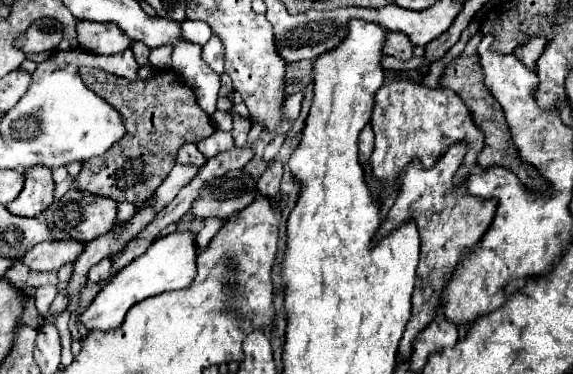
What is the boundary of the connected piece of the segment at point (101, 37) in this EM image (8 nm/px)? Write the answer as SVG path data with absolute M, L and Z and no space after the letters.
M78 21L78 43L84 51L90 53L104 53L104 55L116 55L120 51L130 49L132 39L120 31L116 23L92 23L92 21Z

